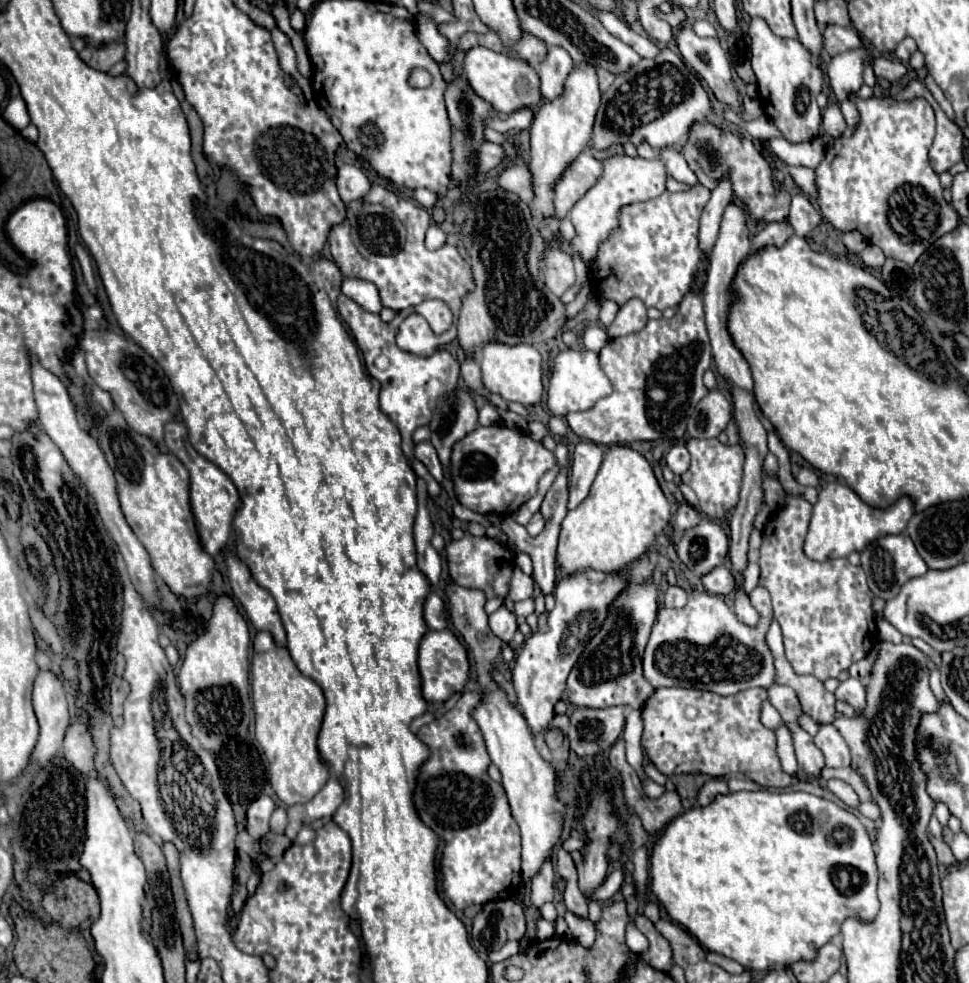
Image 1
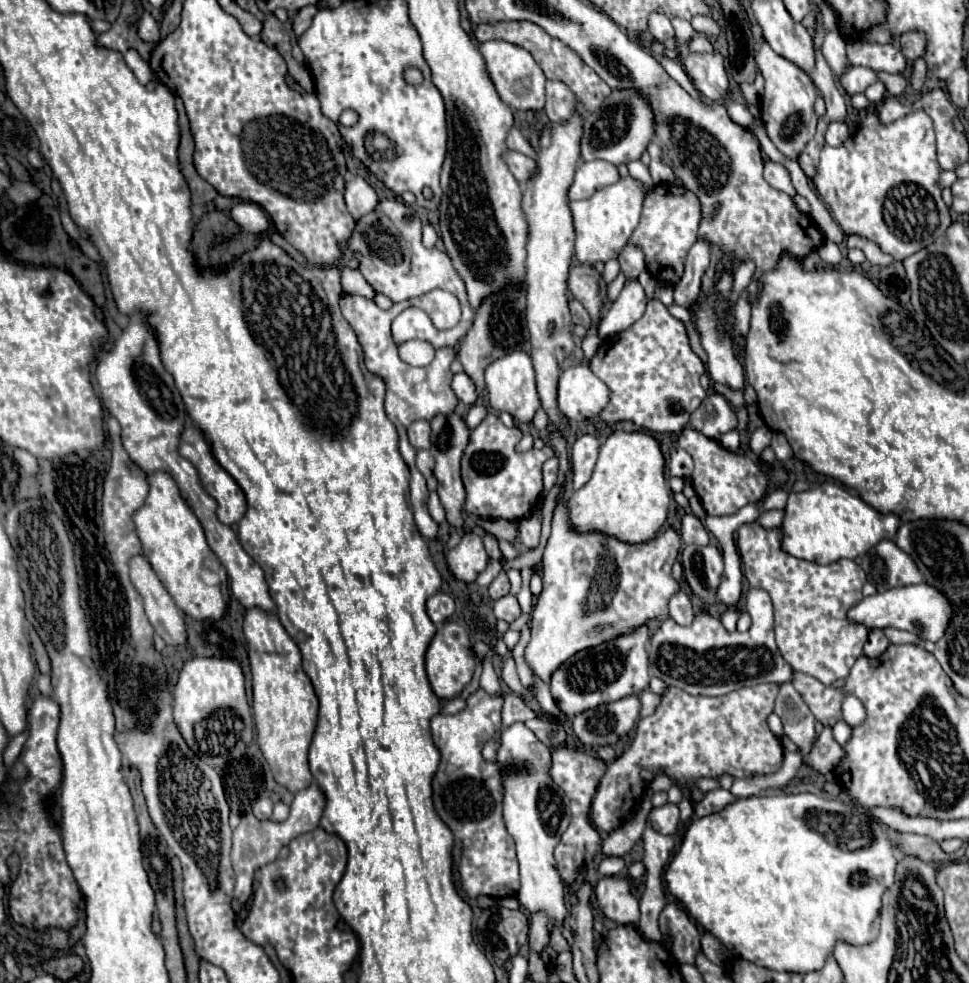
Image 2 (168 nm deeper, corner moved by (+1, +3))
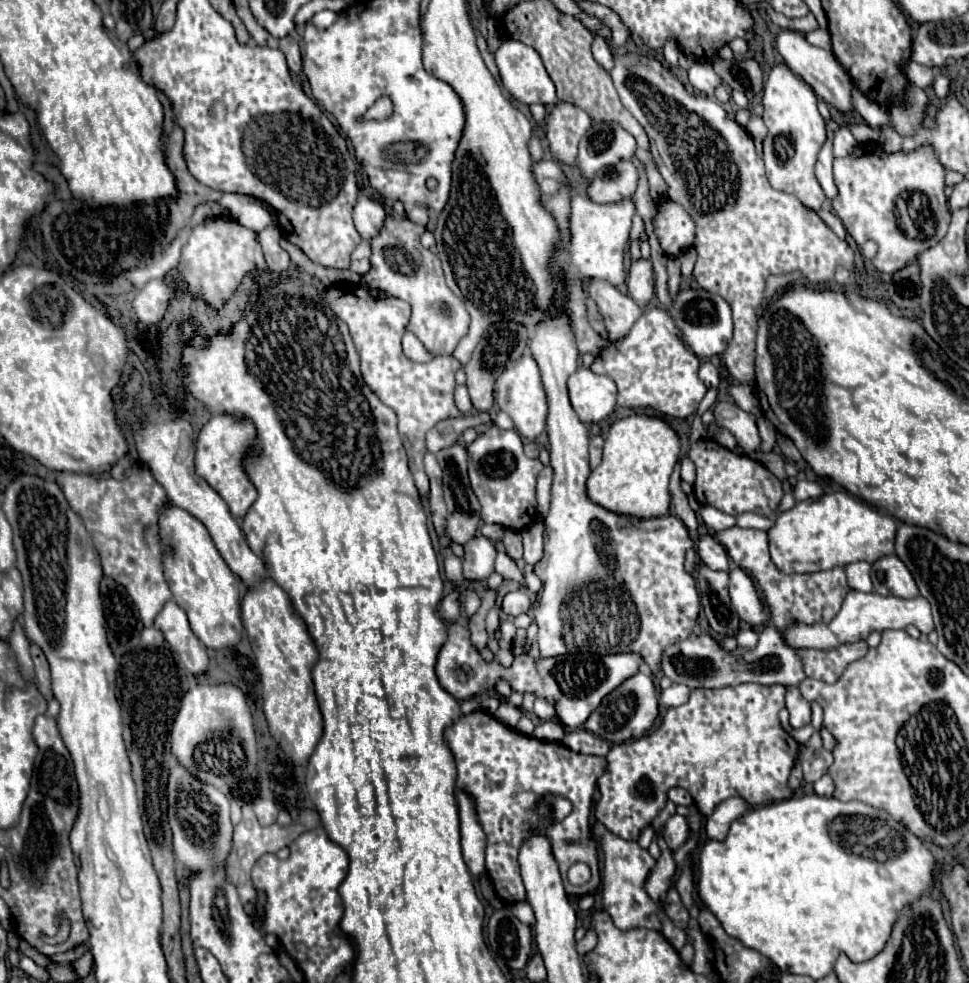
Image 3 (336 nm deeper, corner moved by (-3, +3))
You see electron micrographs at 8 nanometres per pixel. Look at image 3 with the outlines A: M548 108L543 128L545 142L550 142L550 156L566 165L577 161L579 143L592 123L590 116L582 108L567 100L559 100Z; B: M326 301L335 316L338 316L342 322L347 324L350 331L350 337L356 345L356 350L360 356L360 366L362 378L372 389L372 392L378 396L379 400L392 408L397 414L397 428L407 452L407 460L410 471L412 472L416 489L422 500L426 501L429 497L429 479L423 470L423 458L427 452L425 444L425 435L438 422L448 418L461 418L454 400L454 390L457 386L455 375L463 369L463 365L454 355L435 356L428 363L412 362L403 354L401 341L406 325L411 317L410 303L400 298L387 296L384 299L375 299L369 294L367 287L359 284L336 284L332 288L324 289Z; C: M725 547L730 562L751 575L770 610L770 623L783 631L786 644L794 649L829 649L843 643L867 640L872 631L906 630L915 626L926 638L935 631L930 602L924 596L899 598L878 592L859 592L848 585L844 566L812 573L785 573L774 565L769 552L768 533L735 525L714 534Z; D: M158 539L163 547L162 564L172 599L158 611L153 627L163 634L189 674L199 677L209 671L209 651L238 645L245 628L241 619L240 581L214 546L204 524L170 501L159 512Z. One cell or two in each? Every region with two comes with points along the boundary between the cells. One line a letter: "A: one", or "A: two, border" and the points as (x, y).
A: one
B: one
C: two, border (852, 588), (827, 623), (794, 624), (783, 631)
D: two, border (173, 598), (185, 612), (189, 627), (195, 636), (209, 650)

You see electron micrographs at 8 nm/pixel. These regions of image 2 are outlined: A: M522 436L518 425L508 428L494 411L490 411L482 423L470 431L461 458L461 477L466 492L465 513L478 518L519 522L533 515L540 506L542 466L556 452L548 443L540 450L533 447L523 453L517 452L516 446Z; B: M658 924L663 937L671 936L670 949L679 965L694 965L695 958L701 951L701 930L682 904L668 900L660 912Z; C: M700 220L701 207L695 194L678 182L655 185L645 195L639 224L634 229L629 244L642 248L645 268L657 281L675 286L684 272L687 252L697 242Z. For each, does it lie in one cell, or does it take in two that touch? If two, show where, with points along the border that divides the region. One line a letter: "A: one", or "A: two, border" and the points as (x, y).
A: one
B: one
C: one

